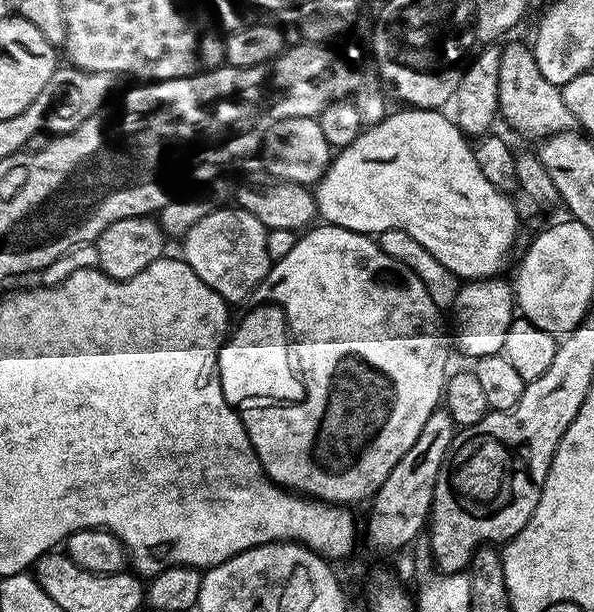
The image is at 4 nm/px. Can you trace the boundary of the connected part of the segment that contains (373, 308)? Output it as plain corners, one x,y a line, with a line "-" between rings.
327,223
317,224
297,236
293,249
269,268
262,283
248,296
243,309
240,322
237,325
235,322
220,346
218,367
222,395
226,395
226,403
230,403
239,413
260,466
274,484
297,495
345,507
355,506
355,501
367,502
382,487
386,475
394,471
398,459
414,447
418,435
422,435
422,427
426,427
426,419
430,419
445,395
445,382
450,373
450,333
444,330
445,314
436,306
434,299
430,299
430,291
426,291
422,279
398,263
398,259
390,259
390,255
382,251
379,240
366,233

